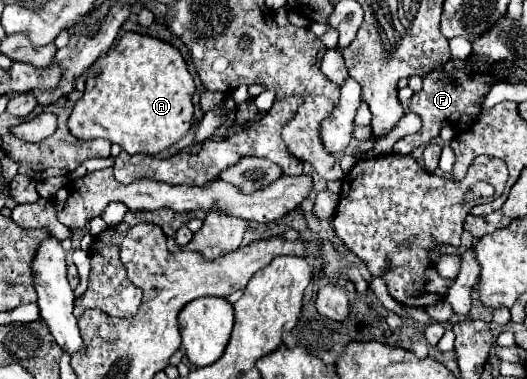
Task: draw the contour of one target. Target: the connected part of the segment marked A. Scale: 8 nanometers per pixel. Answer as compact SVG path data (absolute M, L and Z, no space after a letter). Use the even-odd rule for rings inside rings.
M126 31L122 33L118 45L100 57L86 73L86 91L84 97L74 105L74 111L68 119L68 127L78 139L108 139L110 143L118 143L126 153L148 153L156 155L160 151L170 149L182 137L188 135L194 117L192 95L196 93L194 79L188 71L188 63L182 53L168 41L158 37Z

